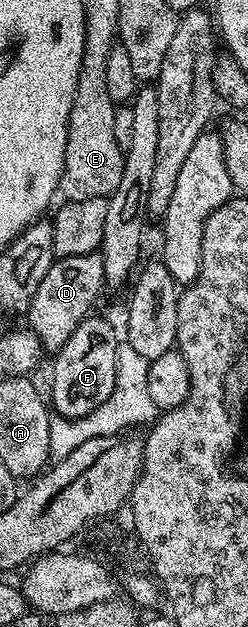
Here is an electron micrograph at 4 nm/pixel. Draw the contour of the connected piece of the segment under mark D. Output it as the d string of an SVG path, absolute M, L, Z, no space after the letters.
M100 251L60 257L56 264L50 267L26 314L26 320L29 321L27 324L40 338L40 344L45 350L59 351L70 339L71 333L95 310L92 308L104 289L104 277L106 278L106 266L103 252Z

